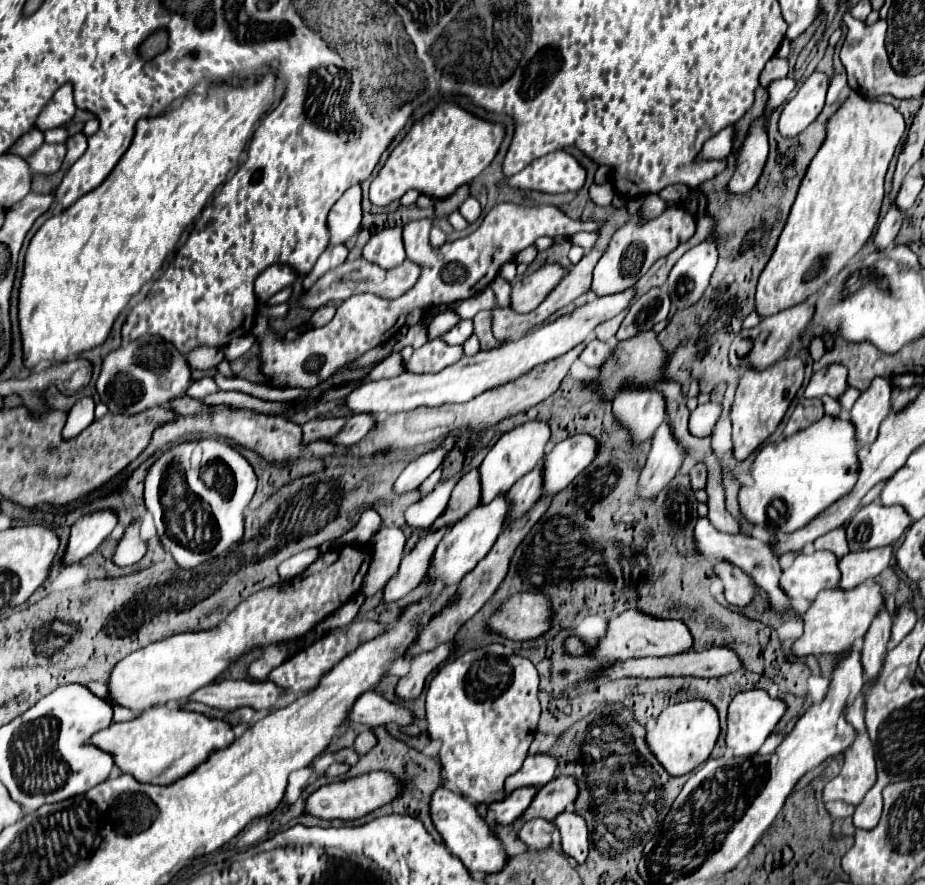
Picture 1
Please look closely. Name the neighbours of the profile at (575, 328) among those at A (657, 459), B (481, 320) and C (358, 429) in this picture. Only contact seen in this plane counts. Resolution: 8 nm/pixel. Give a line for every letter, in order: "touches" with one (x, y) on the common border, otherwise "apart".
A: apart
B: touches (494, 346)
C: touches (367, 412)

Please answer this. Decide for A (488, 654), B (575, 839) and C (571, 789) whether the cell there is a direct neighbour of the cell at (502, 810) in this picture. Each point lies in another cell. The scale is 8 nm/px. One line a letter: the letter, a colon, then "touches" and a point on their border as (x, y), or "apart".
A: touches (496, 800)
B: apart
C: touches (528, 806)

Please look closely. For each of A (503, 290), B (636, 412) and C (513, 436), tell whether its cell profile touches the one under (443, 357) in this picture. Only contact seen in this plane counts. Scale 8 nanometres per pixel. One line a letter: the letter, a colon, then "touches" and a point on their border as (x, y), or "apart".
A: apart
B: apart
C: apart

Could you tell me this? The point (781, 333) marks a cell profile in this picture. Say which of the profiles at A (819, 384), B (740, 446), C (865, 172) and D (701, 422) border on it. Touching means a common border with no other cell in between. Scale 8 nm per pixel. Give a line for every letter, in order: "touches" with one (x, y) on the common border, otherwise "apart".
A: apart
B: touches (769, 365)
C: touches (787, 308)
D: apart

